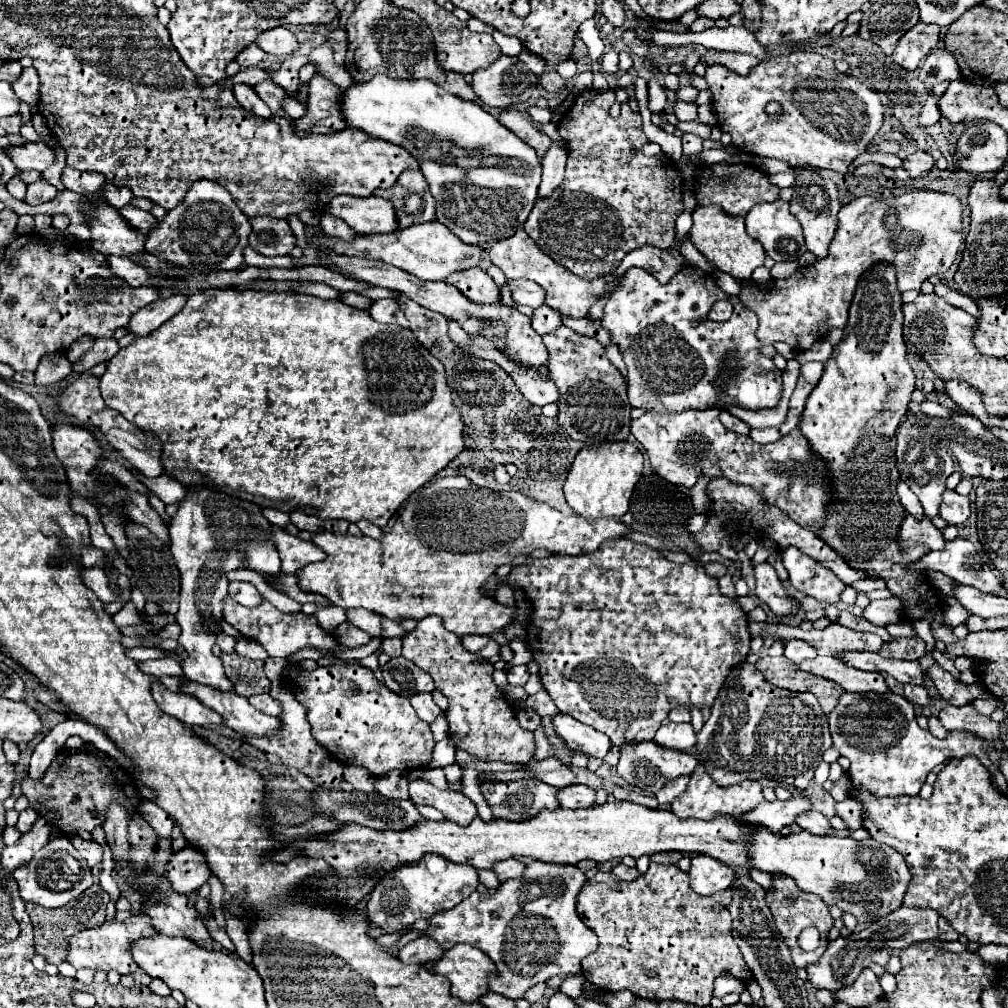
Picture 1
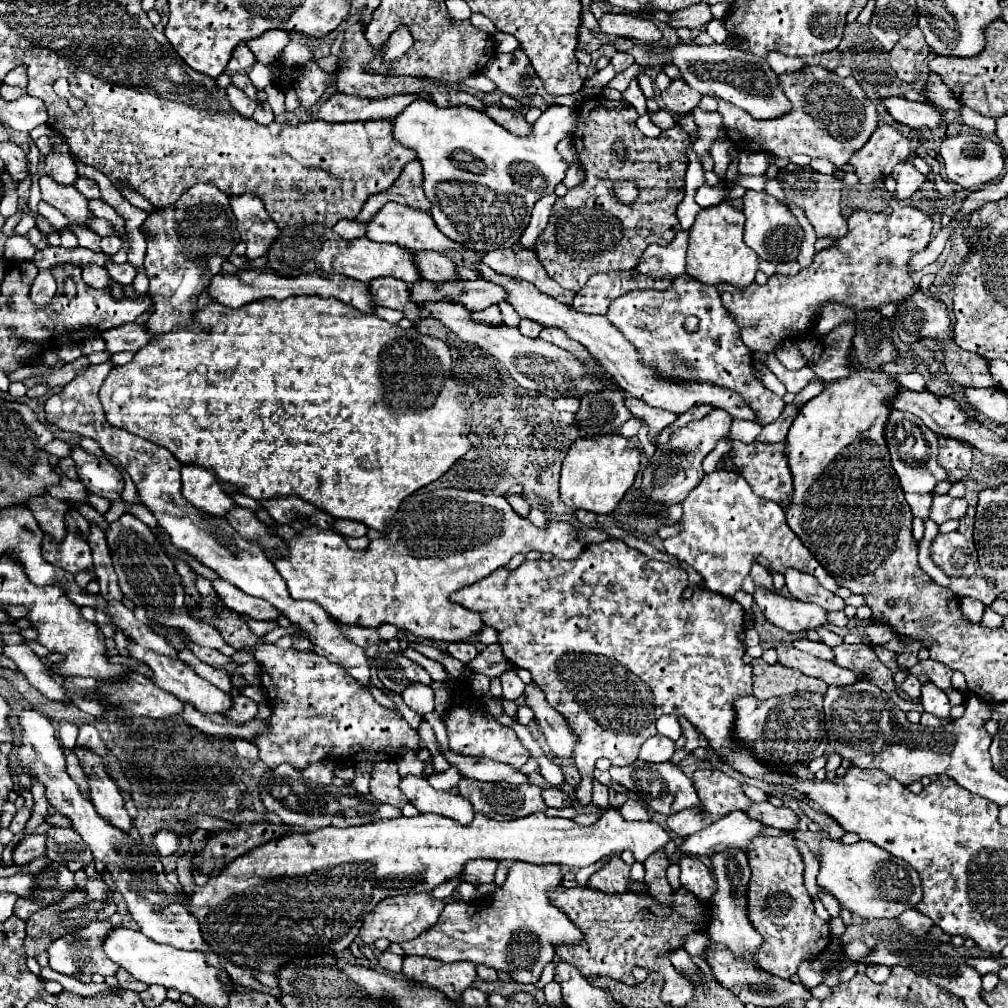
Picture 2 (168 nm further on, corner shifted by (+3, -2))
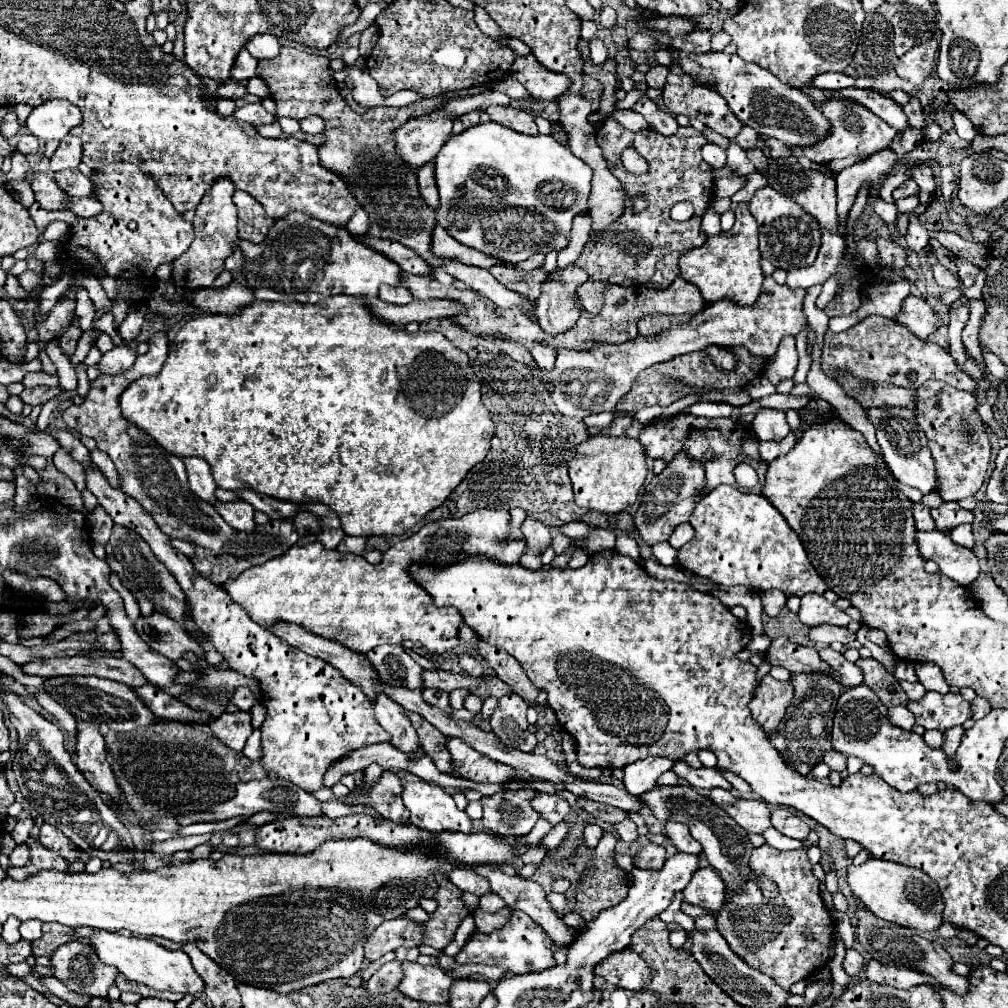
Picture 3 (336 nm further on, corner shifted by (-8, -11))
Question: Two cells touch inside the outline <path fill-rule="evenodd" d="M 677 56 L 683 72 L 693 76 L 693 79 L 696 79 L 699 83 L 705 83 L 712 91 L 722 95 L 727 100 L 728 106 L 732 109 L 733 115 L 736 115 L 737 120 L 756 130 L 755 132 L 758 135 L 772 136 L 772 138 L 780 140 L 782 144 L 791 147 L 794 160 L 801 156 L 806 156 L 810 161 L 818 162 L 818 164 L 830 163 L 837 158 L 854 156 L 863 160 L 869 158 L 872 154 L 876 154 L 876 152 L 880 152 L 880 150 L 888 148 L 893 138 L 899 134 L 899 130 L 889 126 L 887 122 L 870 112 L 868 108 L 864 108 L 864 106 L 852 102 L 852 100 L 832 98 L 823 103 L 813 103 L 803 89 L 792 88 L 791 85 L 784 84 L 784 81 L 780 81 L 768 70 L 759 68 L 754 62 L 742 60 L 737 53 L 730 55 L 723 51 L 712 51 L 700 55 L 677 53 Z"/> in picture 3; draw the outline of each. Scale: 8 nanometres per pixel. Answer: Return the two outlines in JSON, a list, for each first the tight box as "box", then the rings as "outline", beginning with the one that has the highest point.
[{"box":[677,51,830,148],"outline":[[[712,51],[705,54],[695,55],[687,53],[677,53],[679,57],[679,64],[683,72],[693,79],[696,79],[699,83],[705,83],[712,91],[718,92],[728,102],[728,106],[732,109],[733,115],[736,115],[737,120],[741,123],[756,130],[758,135],[772,136],[777,138],[789,147],[805,148],[809,145],[814,145],[817,141],[822,140],[828,135],[830,121],[824,114],[820,113],[820,110],[816,108],[815,103],[811,101],[811,98],[804,93],[801,88],[792,88],[789,84],[784,84],[784,81],[776,78],[774,74],[759,68],[754,62],[747,62],[742,60],[738,54],[727,54],[723,51]]]},{"box":[791,98,899,164],"outline":[[[832,98],[826,102],[815,103],[816,108],[820,110],[830,121],[829,133],[822,140],[817,141],[814,145],[805,148],[791,147],[792,157],[794,160],[802,157],[809,158],[812,162],[818,164],[830,163],[832,160],[854,157],[863,160],[869,158],[872,154],[880,152],[888,148],[893,138],[899,134],[899,130],[889,126],[882,118],[870,112],[868,108],[864,108],[857,102],[839,98]]]}]

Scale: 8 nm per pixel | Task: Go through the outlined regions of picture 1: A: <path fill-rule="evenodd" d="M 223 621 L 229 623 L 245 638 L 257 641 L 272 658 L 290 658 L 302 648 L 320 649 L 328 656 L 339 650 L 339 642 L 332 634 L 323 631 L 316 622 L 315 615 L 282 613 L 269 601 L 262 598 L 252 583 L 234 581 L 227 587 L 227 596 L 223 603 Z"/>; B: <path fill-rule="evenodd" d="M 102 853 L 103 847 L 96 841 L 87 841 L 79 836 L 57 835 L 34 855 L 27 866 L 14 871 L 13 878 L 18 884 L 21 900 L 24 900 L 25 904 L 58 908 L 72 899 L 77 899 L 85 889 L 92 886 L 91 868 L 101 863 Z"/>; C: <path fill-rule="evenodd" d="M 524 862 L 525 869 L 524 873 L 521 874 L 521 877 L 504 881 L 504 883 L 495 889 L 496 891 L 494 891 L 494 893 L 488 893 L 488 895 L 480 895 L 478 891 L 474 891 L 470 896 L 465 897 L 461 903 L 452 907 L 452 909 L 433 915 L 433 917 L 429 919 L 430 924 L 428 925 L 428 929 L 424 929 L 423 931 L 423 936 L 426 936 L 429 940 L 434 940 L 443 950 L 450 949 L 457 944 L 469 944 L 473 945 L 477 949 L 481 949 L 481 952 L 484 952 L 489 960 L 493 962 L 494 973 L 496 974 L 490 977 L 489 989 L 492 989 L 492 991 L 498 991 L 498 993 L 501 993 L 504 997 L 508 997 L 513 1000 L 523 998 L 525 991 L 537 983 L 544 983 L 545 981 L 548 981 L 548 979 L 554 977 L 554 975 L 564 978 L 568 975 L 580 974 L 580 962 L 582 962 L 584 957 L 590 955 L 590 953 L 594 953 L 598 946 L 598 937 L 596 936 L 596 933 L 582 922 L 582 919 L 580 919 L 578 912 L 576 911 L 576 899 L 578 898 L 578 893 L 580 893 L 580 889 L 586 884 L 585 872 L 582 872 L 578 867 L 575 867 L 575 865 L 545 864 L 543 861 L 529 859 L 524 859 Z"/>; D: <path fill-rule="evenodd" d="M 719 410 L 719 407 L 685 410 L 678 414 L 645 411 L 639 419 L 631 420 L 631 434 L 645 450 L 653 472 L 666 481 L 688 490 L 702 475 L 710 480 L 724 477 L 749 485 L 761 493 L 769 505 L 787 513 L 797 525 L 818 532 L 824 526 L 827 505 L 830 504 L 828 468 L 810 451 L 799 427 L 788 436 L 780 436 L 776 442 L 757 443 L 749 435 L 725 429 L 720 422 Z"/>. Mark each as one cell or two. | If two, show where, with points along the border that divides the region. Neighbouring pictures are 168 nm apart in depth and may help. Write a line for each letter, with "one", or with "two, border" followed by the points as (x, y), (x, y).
A: two, border (227, 596), (249, 608), (265, 600)
B: two, border (69, 836), (71, 844), (91, 867)
C: one
D: one

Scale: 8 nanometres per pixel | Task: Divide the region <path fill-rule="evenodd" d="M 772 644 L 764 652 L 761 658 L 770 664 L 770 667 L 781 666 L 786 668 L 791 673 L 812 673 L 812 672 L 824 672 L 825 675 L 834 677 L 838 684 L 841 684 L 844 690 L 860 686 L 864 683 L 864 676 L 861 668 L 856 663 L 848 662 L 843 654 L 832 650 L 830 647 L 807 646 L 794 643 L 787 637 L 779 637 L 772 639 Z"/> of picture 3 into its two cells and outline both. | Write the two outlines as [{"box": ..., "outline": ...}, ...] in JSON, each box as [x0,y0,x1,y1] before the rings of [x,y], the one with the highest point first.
[{"box":[761,637,834,677],"outline":[[[787,637],[772,639],[772,644],[761,658],[770,664],[770,667],[781,666],[791,673],[824,672],[834,677],[828,664],[819,656],[818,646],[807,646],[794,643]]]},{"box":[818,647,864,690],"outline":[[[820,647],[818,651],[820,658],[832,670],[834,679],[842,685],[844,690],[864,683],[863,672],[856,663],[848,662],[843,654],[832,650],[830,647]]]}]

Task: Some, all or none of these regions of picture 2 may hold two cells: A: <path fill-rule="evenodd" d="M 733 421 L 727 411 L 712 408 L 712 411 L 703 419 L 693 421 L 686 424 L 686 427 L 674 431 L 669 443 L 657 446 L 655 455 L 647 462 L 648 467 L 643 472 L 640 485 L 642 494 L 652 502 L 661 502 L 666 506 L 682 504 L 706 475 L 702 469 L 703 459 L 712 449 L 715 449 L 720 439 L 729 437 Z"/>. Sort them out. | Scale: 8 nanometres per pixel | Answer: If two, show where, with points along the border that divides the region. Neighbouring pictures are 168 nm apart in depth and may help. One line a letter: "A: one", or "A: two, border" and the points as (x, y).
A: one

